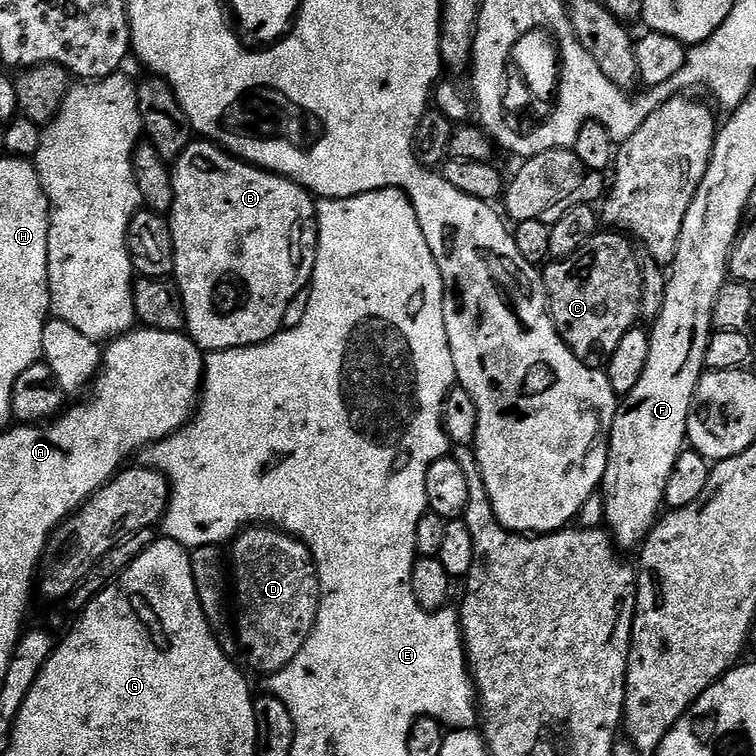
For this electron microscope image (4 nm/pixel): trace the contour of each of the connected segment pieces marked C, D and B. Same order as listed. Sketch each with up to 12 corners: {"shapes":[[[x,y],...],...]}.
{"shapes":[[[616,230],[542,272],[583,364],[607,365],[641,319],[641,257]],[[249,526],[231,541],[243,663],[271,674],[316,625],[312,551]],[[193,139],[170,213],[186,332],[264,344],[312,283],[316,206]]]}

